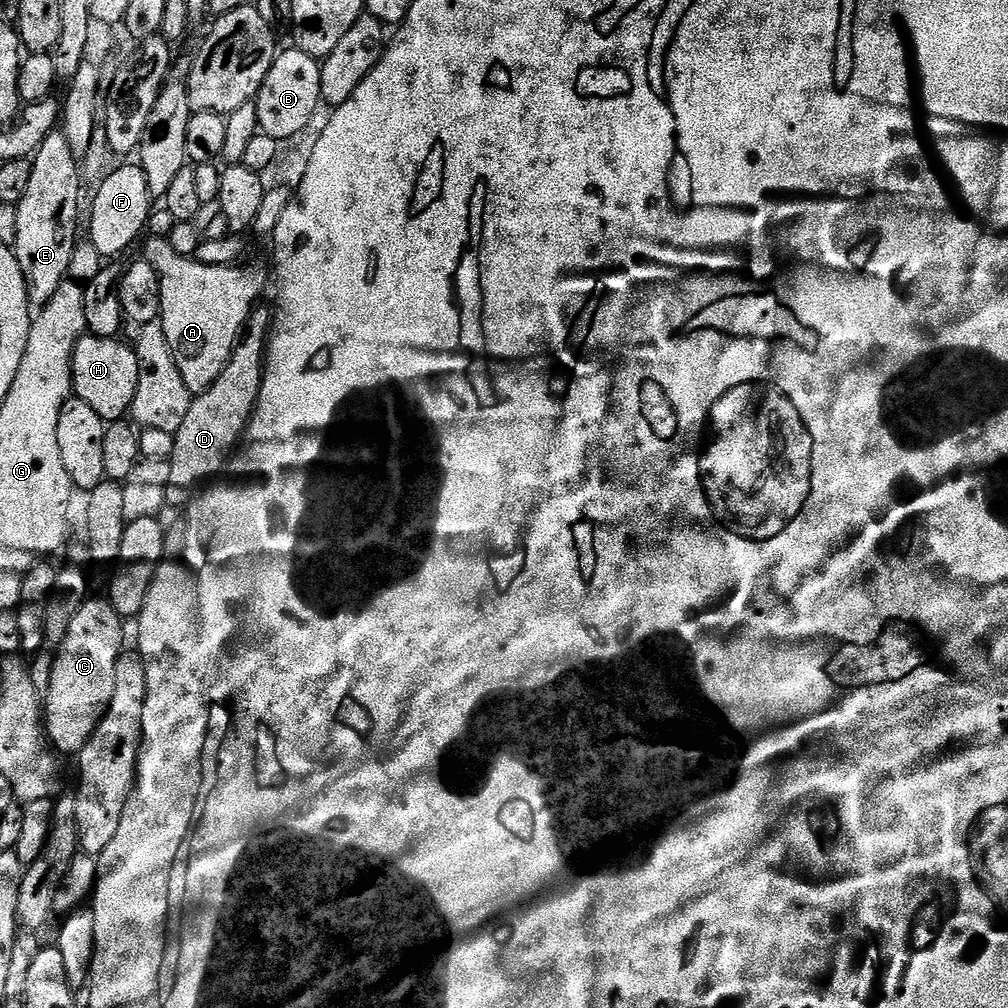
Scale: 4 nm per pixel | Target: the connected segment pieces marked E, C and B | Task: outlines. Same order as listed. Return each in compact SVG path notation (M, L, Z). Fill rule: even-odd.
M60 130L46 137L36 155L31 157L31 162L26 198L16 205L18 238L14 251L26 282L29 305L43 306L50 302L50 298L54 298L58 286L68 279L70 258L78 243L76 223L80 220L82 205L82 177L78 158L70 150L70 144Z
M89 598L74 614L64 641L55 649L48 692L42 696L46 739L57 753L79 753L91 738L114 694L114 662L120 657L122 618L107 599Z
M295 46L277 51L274 62L262 82L254 101L261 133L279 142L292 142L305 129L313 116L313 109L320 103L322 90L321 61L315 56L298 50Z

